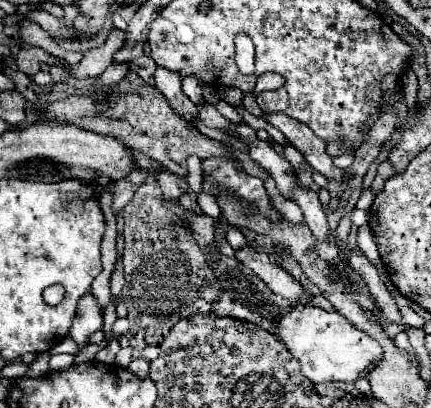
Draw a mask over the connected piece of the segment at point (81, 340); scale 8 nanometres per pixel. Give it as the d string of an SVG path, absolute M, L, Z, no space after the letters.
M87 293L83 297L83 305L79 305L79 315L75 317L75 325L71 327L71 337L79 349L89 345L89 335L103 327L103 311L99 309L95 297Z

